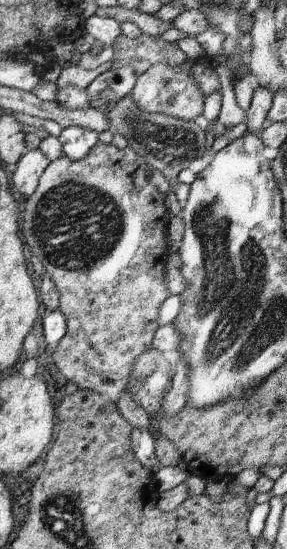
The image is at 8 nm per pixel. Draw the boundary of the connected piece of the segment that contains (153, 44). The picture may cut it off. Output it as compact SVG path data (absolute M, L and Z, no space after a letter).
M142 34L135 39L120 35L111 47L114 51L111 69L130 67L138 77L151 66L162 63L178 67L188 60L178 42L166 41L160 35Z

